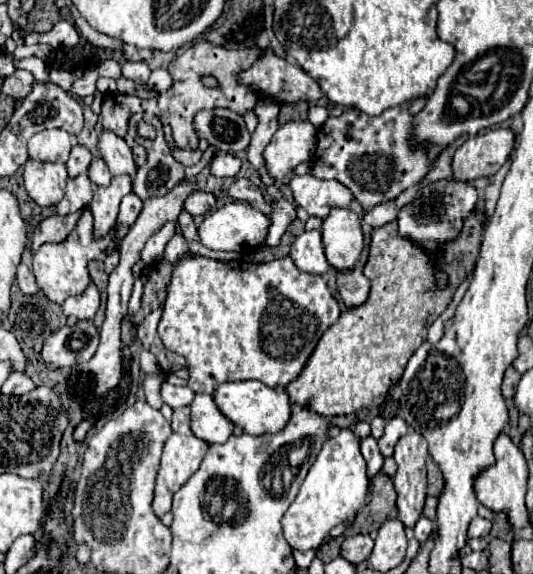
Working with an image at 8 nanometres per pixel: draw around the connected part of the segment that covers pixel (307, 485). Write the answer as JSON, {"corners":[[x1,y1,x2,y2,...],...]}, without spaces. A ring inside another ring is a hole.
{"corners":[[341,429,339,435,327,439,311,465,297,499,291,503,283,517,285,541,299,551,317,549,323,537,339,523,353,519,367,501,367,475,365,459,359,451,359,439,351,429]]}

